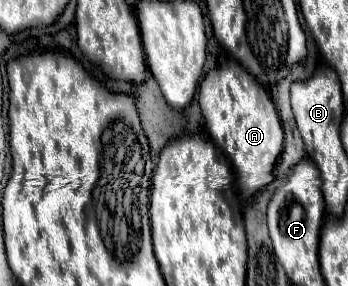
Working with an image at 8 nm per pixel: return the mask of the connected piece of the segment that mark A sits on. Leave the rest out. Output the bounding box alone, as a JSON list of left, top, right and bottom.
[200,60,284,196]

